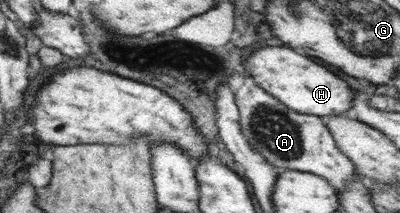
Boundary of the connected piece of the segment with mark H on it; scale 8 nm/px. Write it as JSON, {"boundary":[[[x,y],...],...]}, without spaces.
{"boundary":[[[270,46],[254,51],[246,61],[246,65],[252,67],[252,71],[248,69],[248,75],[256,81],[256,85],[281,101],[287,108],[321,118],[345,113],[351,108],[354,91],[350,91],[346,81],[342,81],[340,77],[336,77],[324,65],[318,63],[321,62],[298,55],[294,49]]]}

